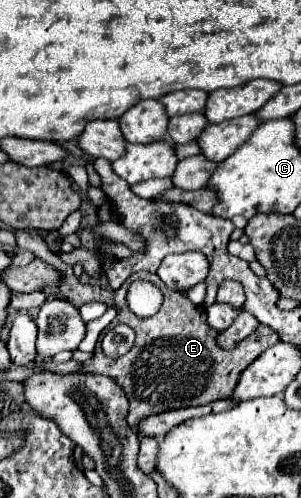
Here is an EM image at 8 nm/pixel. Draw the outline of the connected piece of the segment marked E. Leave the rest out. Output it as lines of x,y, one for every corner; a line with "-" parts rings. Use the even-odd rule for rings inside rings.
16,231
16,239
18,239
20,249
32,251
36,257
40,257
42,261
46,261
52,267
58,267
58,271
64,273
62,285
44,289
46,295
60,293
68,301
72,301
74,305
80,305
80,307
84,303
90,303
90,301
104,301
106,305
116,305
120,309
120,313
110,323
110,327
116,327
118,323
126,323
136,331
134,347
124,357
110,359
102,353
102,347
96,345
94,357
90,361
86,361
84,367
82,367
84,373
110,375
118,381
118,385
122,385
122,389
126,391
126,397
130,401
128,421
130,421
130,427
134,427
134,429
146,417
152,417
152,415
158,415
158,413
164,413
164,411
170,411
170,409
206,405
210,401
230,397
234,393
236,385
238,385
242,371
262,351
266,351
266,347
272,347
280,341
280,337
278,337
278,333
274,333
274,329
270,329
268,325
258,325
258,329
250,337
246,337
246,341
238,343
238,349
234,349
232,353
222,353
222,349
218,349
218,345
214,345
214,337
216,337
218,331
212,329
206,323
206,313
202,311
202,307
192,305
186,295
166,289
166,285
162,285
157,274
148,271
135,273
124,282
118,291
108,291
108,289
102,289
98,285
80,283
74,277
72,267
60,265
62,263
60,257
46,247
44,239
38,233
-
137,278
151,281
164,295
164,303
160,305
158,313
152,315
152,317
146,317
146,319
134,315
128,307
128,301
126,301
126,293
128,293
131,283

